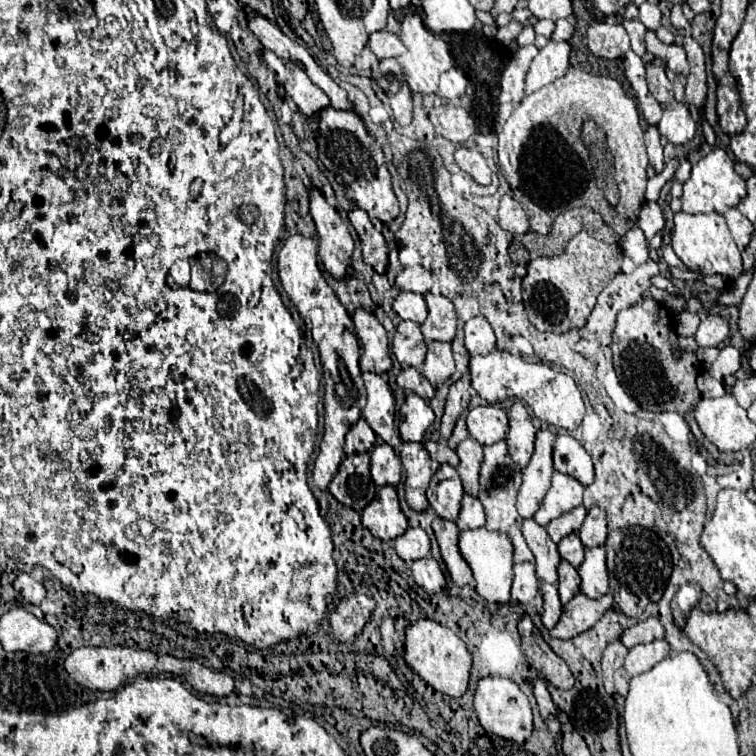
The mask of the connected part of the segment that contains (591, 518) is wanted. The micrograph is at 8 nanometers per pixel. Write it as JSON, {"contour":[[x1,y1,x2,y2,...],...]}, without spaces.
{"contour":[[591,508,587,512,587,518,579,530,579,536,587,548,603,546,607,542,607,518,601,508]]}

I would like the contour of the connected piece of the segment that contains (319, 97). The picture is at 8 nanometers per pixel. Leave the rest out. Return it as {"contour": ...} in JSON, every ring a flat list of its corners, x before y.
{"contour":[[263,50,261,56,263,56,265,64,271,70,275,70,279,82,285,86,287,94,295,100,301,114,315,118,321,110,325,110,331,104,327,94,309,80,309,76,303,72,303,68,299,68,293,62,279,60,271,50]]}

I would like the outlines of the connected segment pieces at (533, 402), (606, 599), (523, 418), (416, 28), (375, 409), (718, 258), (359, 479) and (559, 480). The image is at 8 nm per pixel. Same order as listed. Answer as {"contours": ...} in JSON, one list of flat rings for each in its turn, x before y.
{"contours":[[[493,350,487,356,473,356,469,362,469,370,471,386,489,404,501,404,505,398,517,398,527,404,541,422,563,430,575,430,585,416,585,404,573,378,569,374,553,370,547,364,525,362,521,356]],[[581,592,563,606,559,624,551,630,551,638,575,638,581,632,593,628,599,618,613,606,613,596,607,594,599,600,591,600]],[[515,402,509,412,509,432,507,432,507,446,513,462,519,468,525,468,529,458,535,450,535,426,521,402]],[[407,14,401,24,403,24,403,28,401,28,399,36,401,36,403,44,407,46,407,54,403,54,403,56,399,56,395,60,399,60,399,64,403,68,403,76,405,76,407,84,409,84,409,88,413,92,419,92,423,96,425,94,435,94,437,84,439,84,439,76,453,66,449,46,437,34,433,34,431,30,425,28,423,18,419,14]],[[371,372,363,373,363,381,367,395,363,418,377,436,399,450,401,438,395,428,395,398,389,384,383,380,383,376]],[[717,212,711,214,675,214,675,226,671,232,671,246,675,254,689,266,689,268,727,268,727,252,737,252,737,268,741,266,741,252,735,246,735,240,725,224,725,218]],[[369,454,347,456,331,482,329,492,341,504,361,512,377,496,377,486,369,474]],[[555,472,551,488,549,488,541,508,533,516,533,520,541,526,547,526,551,520,559,518,561,514,565,514,581,504,583,504,583,484,579,484,575,478,571,478,567,474]]]}

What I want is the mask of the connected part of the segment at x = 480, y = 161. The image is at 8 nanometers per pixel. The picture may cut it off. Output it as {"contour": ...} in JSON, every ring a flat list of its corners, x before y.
{"contour":[[461,146,455,152,455,162,457,162,457,166,461,170,465,170,467,174,471,174,475,182,479,182,483,186,491,184,491,170,489,170,489,166,487,166,487,162,485,162,485,158,481,156,479,150]]}

